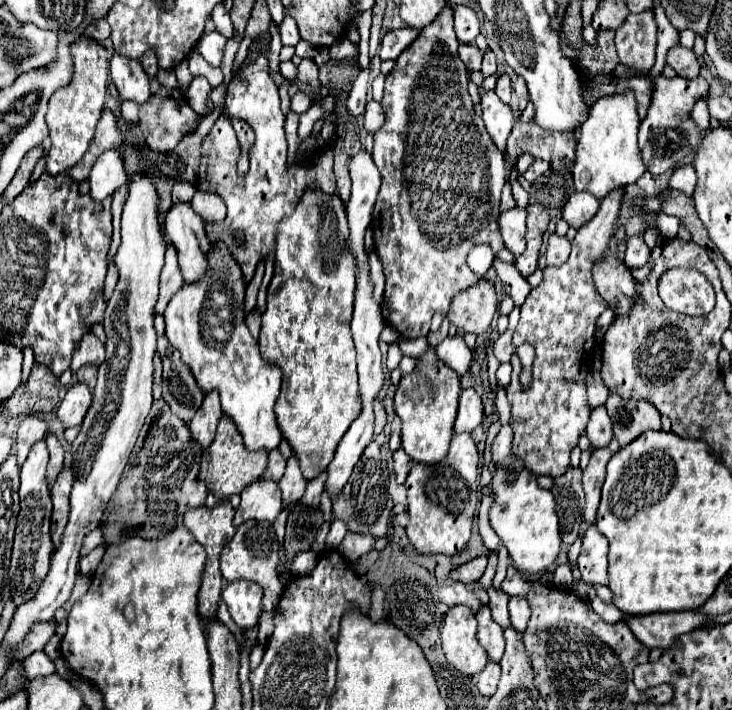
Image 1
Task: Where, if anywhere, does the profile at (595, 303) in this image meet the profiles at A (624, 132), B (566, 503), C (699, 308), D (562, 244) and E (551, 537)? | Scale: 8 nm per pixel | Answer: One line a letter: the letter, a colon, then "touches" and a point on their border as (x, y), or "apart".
A: touches (610, 191)
B: touches (563, 472)
C: apart
D: touches (566, 259)
E: touches (524, 464)

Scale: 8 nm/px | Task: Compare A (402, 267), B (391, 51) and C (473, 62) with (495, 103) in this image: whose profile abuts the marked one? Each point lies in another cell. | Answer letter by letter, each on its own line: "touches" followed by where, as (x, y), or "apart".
A: touches (490, 135)
B: apart
C: apart

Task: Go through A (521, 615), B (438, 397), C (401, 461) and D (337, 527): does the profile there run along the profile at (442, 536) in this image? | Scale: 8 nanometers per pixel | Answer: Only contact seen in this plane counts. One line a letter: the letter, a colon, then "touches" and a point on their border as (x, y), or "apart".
A: apart
B: touches (439, 460)
C: touches (407, 474)
D: apart

